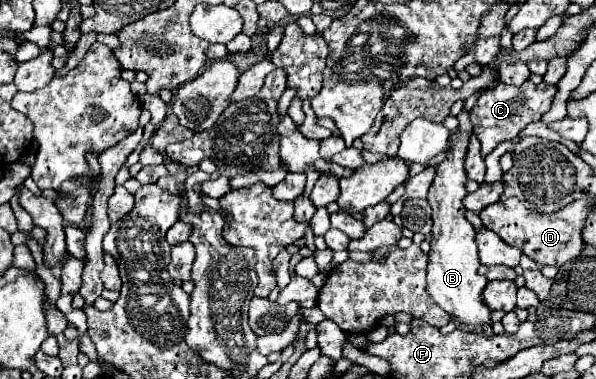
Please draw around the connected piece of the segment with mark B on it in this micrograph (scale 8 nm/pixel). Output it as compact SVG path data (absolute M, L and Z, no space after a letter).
M455 132L451 136L451 154L447 160L443 160L437 166L437 176L429 188L429 206L433 208L433 240L431 240L431 252L429 252L429 266L427 266L427 292L429 296L457 322L469 324L469 326L485 326L491 324L491 308L483 300L483 290L487 286L487 278L481 276L477 270L481 266L479 252L473 240L473 226L465 218L465 206L463 198L467 194L465 182L467 172L463 168L465 160L465 148L469 134Z

